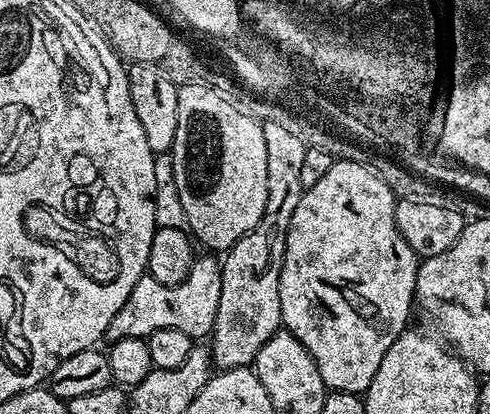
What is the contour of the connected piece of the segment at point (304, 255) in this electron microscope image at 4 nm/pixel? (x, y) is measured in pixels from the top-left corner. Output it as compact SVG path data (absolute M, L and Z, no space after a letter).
M341 160L332 162L329 173L325 173L325 177L321 177L321 181L317 181L317 185L304 190L301 201L297 201L297 209L293 209L293 217L289 221L287 230L283 268L279 278L283 327L290 331L293 337L297 337L297 341L301 341L301 345L305 345L305 349L309 349L309 353L317 365L317 373L321 373L321 381L332 391L344 391L357 396L366 393L373 381L373 376L377 373L377 368L381 366L381 361L385 358L385 353L389 353L389 345L393 345L393 341L397 341L397 337L408 330L407 318L410 317L411 307L413 311L415 303L415 286L421 259L411 248L409 241L405 241L405 237L401 237L401 233L397 229L396 202L389 185L366 162L354 163L351 160Z

